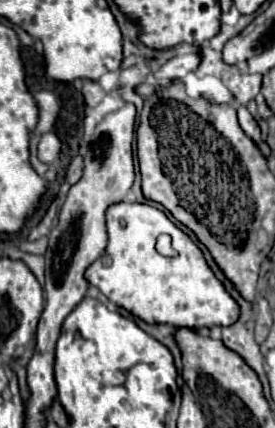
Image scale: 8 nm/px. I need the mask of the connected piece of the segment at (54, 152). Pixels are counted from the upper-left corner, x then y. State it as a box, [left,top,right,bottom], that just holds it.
[38,133,60,163]

